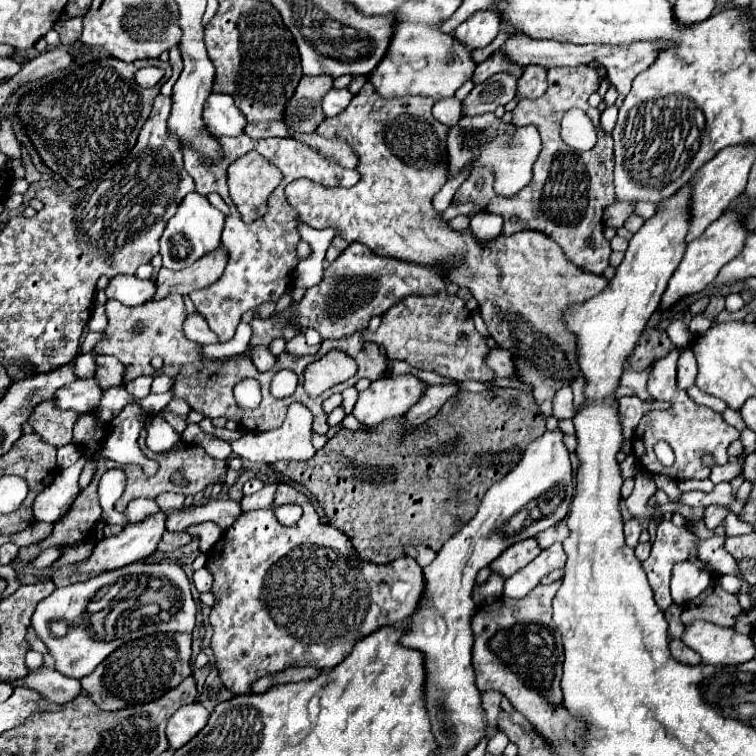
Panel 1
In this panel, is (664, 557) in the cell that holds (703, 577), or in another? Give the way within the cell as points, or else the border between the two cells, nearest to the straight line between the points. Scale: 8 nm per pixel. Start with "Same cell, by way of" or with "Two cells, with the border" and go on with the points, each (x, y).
Two cells, with the border (674, 602), (670, 594), (670, 578), (673, 567), (677, 563), (680, 563), (681, 561), (687, 560), (689, 558)

